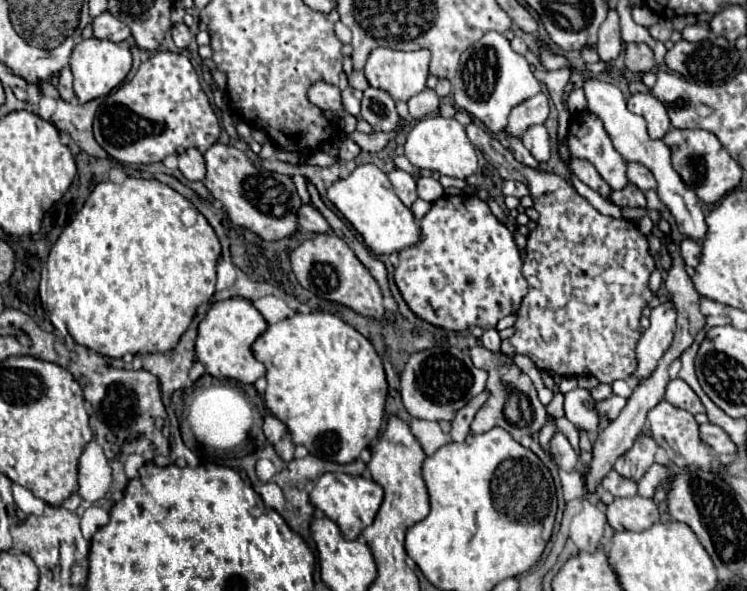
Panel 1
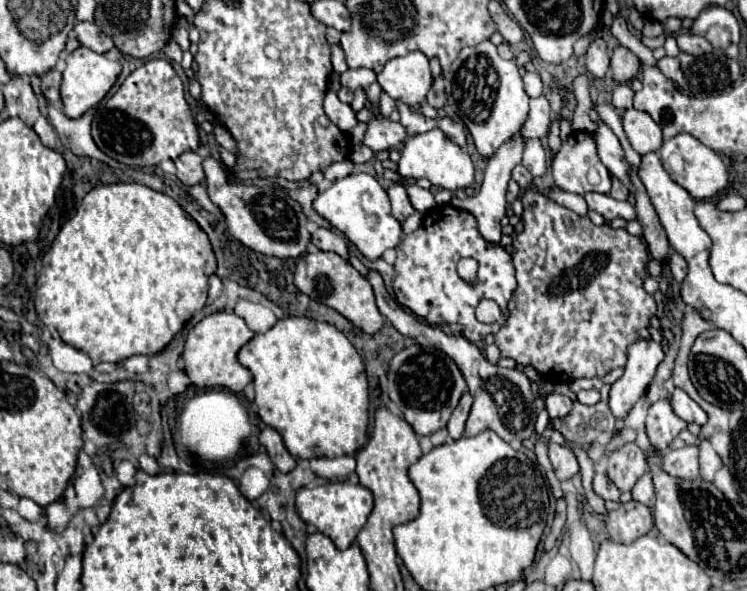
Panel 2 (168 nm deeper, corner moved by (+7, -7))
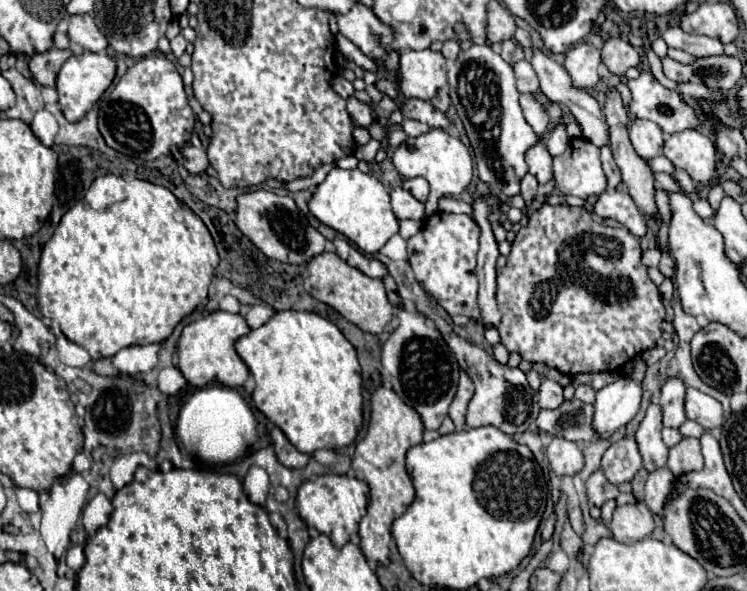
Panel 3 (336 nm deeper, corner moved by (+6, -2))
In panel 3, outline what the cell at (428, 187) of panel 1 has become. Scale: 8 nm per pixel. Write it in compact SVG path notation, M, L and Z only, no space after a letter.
M423 178L403 180L403 188L405 188L407 192L411 192L411 194L413 194L417 200L421 200L421 202L425 202L427 196L429 196L429 184L427 184L427 180L423 180Z

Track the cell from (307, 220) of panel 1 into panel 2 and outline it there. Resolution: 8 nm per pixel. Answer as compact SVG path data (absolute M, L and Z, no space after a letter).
M322 227L316 229L312 233L312 243L318 245L318 249L322 249L322 251L334 251L342 257L348 257L348 247L346 247L344 239L330 229L322 229Z

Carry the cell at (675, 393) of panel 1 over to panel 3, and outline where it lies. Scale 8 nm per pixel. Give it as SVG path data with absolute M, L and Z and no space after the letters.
M687 388L687 398L685 398L685 410L687 418L699 422L705 430L717 428L723 424L723 408L721 402L711 398L705 392L699 392L695 388Z

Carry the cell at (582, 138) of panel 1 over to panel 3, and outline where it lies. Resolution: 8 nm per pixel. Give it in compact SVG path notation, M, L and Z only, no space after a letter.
M573 138L561 156L553 158L555 186L565 196L599 196L607 188L607 180L599 160L599 148L585 138Z

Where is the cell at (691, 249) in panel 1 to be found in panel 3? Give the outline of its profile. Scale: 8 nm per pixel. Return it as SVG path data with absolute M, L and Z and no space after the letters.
M663 252L663 256L661 256L659 272L661 272L665 278L671 278L671 276L675 274L675 262L673 262L673 258L671 258L667 252Z

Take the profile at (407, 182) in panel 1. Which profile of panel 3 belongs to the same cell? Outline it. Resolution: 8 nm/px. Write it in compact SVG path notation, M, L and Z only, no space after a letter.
M393 188L391 208L399 220L403 220L403 218L411 218L411 220L419 220L419 222L425 220L425 204L419 202L417 198L413 198L413 194L403 188Z

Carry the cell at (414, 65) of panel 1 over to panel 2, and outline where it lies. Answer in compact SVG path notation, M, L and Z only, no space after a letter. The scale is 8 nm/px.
M412 51L404 57L386 61L376 79L392 99L402 101L410 107L424 103L426 93L432 87L428 59L420 51Z

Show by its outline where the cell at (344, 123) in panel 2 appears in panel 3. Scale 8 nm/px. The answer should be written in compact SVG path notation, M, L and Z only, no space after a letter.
M353 96L347 100L347 112L351 114L351 118L353 118L353 122L355 122L357 126L369 128L369 126L375 122L371 104L363 104L363 102L359 102L359 100L353 98Z

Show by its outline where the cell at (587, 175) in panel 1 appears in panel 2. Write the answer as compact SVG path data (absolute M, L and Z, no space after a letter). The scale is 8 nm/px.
M586 193L584 199L588 203L588 209L596 211L598 215L602 215L608 221L612 221L616 217L622 217L622 219L628 219L628 221L636 219L636 211L628 201L616 201L610 195L604 195L604 193Z

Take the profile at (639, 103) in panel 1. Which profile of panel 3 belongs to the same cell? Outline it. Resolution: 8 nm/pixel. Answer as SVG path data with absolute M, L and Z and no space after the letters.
M631 120L629 122L629 138L635 146L635 152L643 160L651 160L661 154L663 148L663 132L651 120Z

